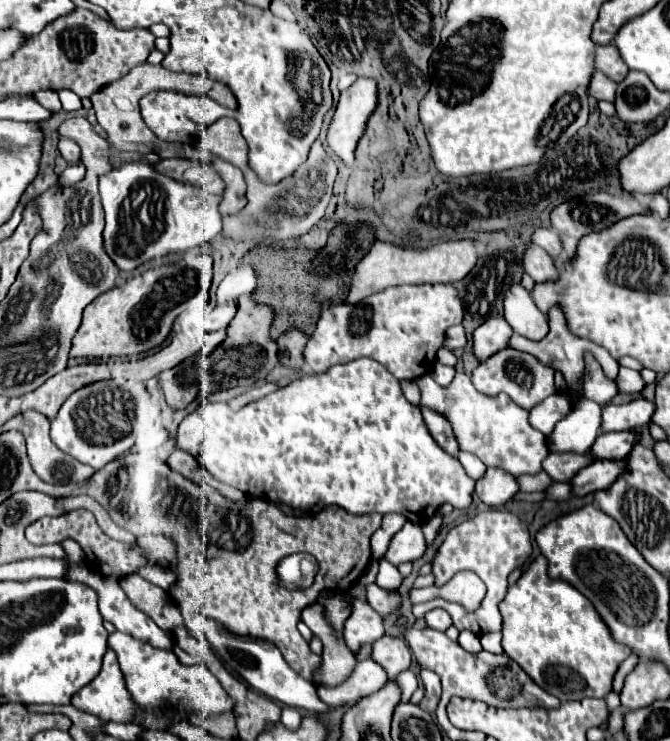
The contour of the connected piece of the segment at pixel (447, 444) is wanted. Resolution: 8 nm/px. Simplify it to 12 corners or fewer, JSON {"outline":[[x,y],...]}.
{"outline":[[420,407],[428,431],[442,449],[458,455],[450,421],[430,407]]}

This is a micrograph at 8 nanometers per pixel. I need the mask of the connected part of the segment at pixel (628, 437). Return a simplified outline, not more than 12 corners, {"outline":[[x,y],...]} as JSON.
{"outline":[[600,433],[592,445],[596,459],[626,459],[640,435]]}

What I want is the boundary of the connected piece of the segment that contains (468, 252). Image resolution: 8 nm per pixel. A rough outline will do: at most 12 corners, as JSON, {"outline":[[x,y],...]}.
{"outline":[[472,239],[404,249],[376,241],[346,303],[396,285],[456,283],[476,265]]}

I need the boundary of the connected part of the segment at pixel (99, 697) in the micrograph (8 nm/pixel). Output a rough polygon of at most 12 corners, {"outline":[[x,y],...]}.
{"outline":[[108,647],[100,673],[72,705],[104,721],[134,723],[134,705]]}

